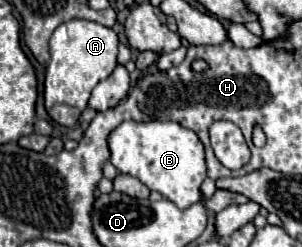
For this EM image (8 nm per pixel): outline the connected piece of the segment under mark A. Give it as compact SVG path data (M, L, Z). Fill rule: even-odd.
M69 20L55 28L51 36L51 60L45 72L45 108L61 126L75 126L87 108L91 90L117 66L117 34L89 20Z

